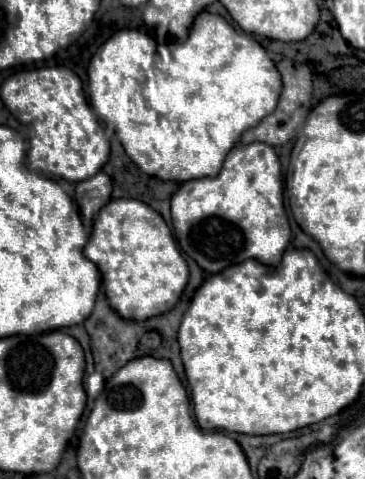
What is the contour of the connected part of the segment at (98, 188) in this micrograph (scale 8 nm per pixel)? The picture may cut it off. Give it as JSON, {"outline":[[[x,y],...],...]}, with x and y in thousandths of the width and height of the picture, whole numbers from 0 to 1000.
{"outline":[[[288,359],[260,363],[260,372],[227,376],[205,392],[205,422],[233,459],[255,459],[266,443],[304,413],[304,372]]]}

